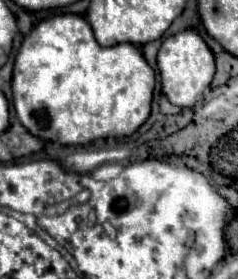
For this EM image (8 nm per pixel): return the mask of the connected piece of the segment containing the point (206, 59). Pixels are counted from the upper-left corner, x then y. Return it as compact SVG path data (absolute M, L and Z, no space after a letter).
M185 29L173 37L167 37L157 55L157 67L163 81L163 93L177 107L193 107L197 97L209 87L215 75L215 59L207 43L193 29Z

